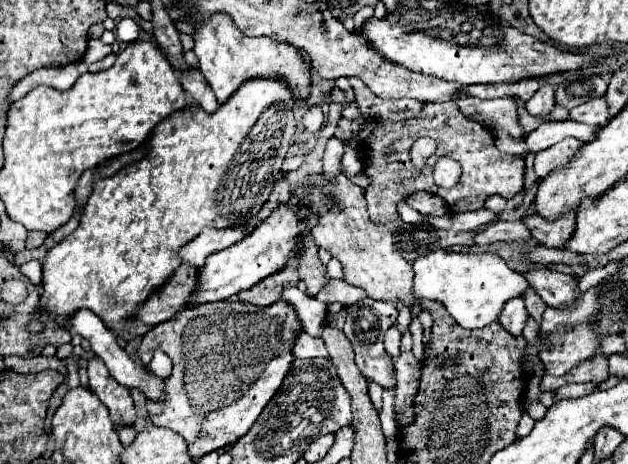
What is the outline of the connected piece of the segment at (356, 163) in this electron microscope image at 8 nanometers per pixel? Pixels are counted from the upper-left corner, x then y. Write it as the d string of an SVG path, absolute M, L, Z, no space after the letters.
M347 146L345 148L345 154L343 154L343 162L341 162L343 170L347 174L357 174L363 170L363 158L359 154L359 150L355 150L353 146Z

